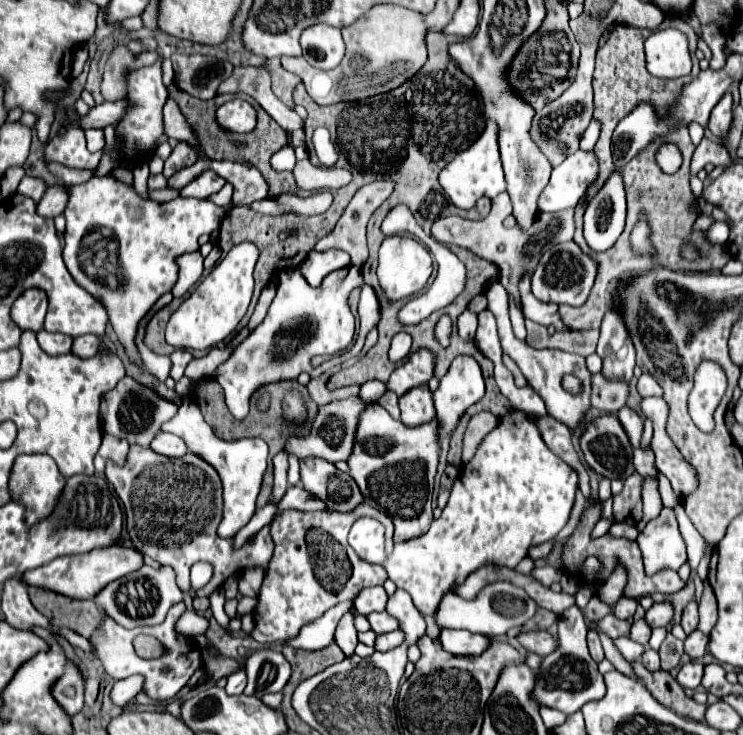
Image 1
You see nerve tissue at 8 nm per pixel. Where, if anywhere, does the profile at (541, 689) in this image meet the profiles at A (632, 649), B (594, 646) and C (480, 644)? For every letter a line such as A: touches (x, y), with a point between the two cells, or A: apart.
A: apart
B: touches (587, 648)
C: apart

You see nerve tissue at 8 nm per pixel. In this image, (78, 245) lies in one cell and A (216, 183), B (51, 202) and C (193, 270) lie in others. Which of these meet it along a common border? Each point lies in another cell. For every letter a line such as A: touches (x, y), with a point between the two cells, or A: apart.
A: touches (192, 197)
B: touches (66, 200)
C: touches (178, 266)

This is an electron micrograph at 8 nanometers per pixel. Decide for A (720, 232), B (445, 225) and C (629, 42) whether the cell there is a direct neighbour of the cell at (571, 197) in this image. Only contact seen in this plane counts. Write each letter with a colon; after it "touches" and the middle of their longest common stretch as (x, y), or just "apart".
A: apart
B: touches (556, 211)
C: touches (598, 170)

